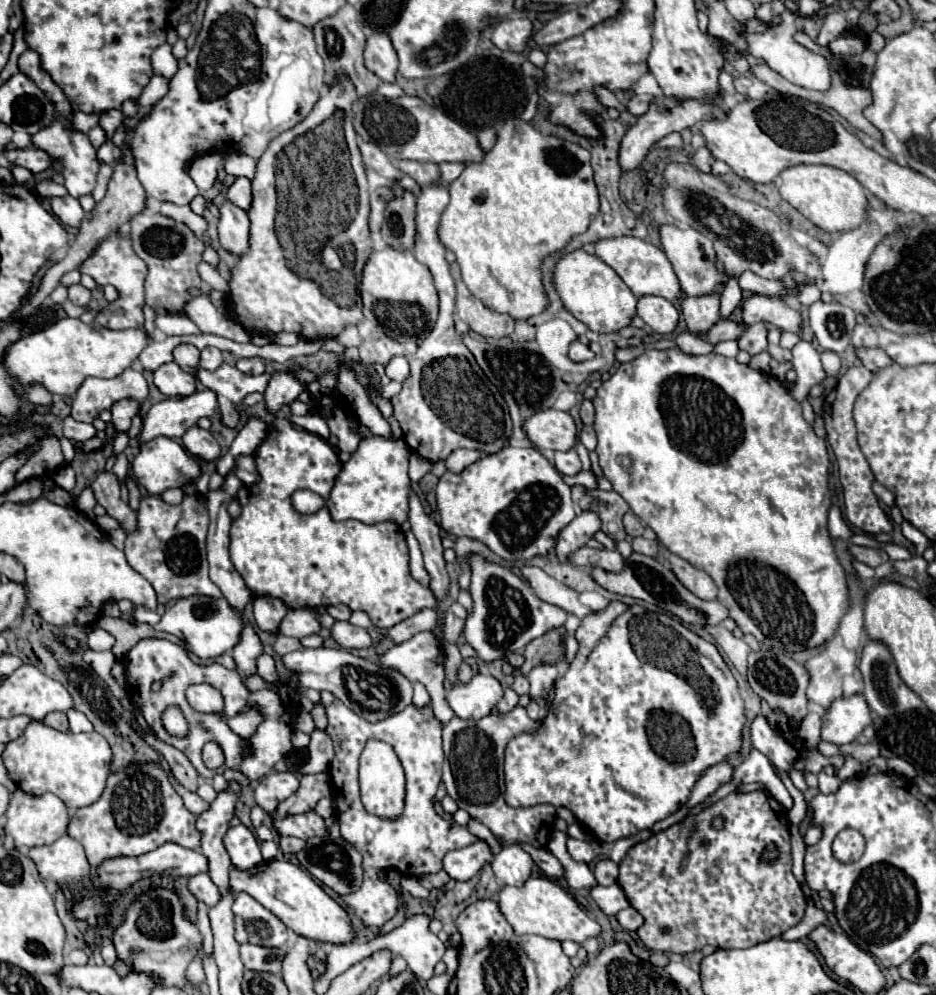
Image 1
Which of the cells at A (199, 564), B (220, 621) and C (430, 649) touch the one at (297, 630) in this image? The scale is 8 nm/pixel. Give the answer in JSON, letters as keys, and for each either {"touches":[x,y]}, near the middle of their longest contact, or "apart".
{"A":"apart","B":"apart","C":"apart"}

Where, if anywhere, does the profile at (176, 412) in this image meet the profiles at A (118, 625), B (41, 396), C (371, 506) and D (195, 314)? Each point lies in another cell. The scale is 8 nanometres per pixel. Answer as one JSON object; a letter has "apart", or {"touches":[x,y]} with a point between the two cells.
{"A":"apart","B":"apart","C":"apart","D":"apart"}

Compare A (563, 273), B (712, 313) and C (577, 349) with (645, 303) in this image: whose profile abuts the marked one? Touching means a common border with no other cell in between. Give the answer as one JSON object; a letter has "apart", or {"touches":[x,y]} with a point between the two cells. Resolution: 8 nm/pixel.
{"A":{"touches":[636,306]},"B":{"touches":[680,313]},"C":"apart"}

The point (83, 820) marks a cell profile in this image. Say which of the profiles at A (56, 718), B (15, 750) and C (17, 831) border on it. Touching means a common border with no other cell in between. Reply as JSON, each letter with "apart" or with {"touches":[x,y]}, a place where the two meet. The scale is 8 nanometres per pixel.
{"A":"apart","B":{"touches":[97,799]},"C":{"touches":[68,822]}}

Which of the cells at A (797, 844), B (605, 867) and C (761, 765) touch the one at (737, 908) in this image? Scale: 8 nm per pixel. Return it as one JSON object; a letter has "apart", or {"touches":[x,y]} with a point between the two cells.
{"A":{"touches":[791,864]},"B":{"touches":[617,875]},"C":{"touches":[712,804]}}

